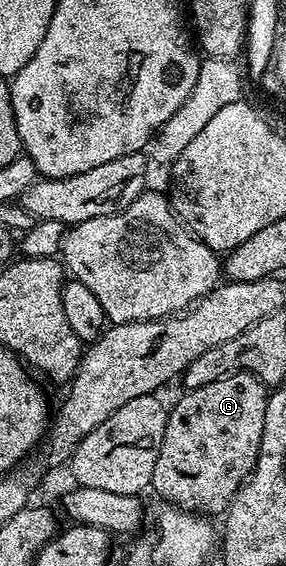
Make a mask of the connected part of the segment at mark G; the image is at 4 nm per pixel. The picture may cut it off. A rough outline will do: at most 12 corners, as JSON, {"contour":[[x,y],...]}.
{"contour":[[237,371],[185,391],[151,491],[228,512],[263,441],[267,388]]}

